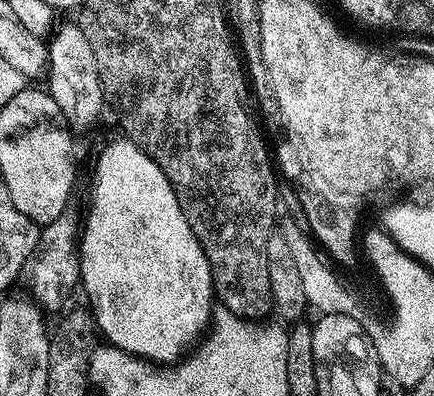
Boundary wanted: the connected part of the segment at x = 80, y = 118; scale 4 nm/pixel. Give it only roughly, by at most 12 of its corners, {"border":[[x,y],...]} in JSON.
{"border":[[79,25],[56,27],[46,90],[69,127],[88,126],[106,95]]}

